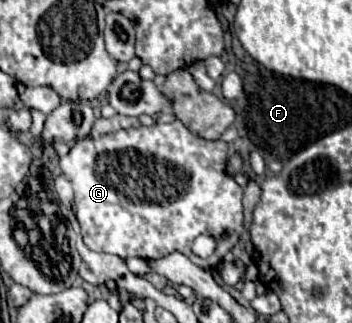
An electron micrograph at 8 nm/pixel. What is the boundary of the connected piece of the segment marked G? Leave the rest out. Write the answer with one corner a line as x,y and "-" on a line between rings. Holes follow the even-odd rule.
181,121
173,123
155,123
151,127
137,127
137,129
121,129
115,135
103,137
103,147
91,137
77,141
71,151
61,157
59,167
63,175
73,183
75,191
75,213
81,223
83,241
93,251
113,253
119,257
141,257
141,259
157,259
173,251
181,251
191,261
207,271
217,269
223,261
225,253
235,247
243,233
243,207
241,197
243,189
235,183
233,175
227,173
227,149
229,145
221,139
207,141
195,133
191,133
-
231,231
229,239
217,245
215,253
205,261
191,251
187,245
201,233
221,235

